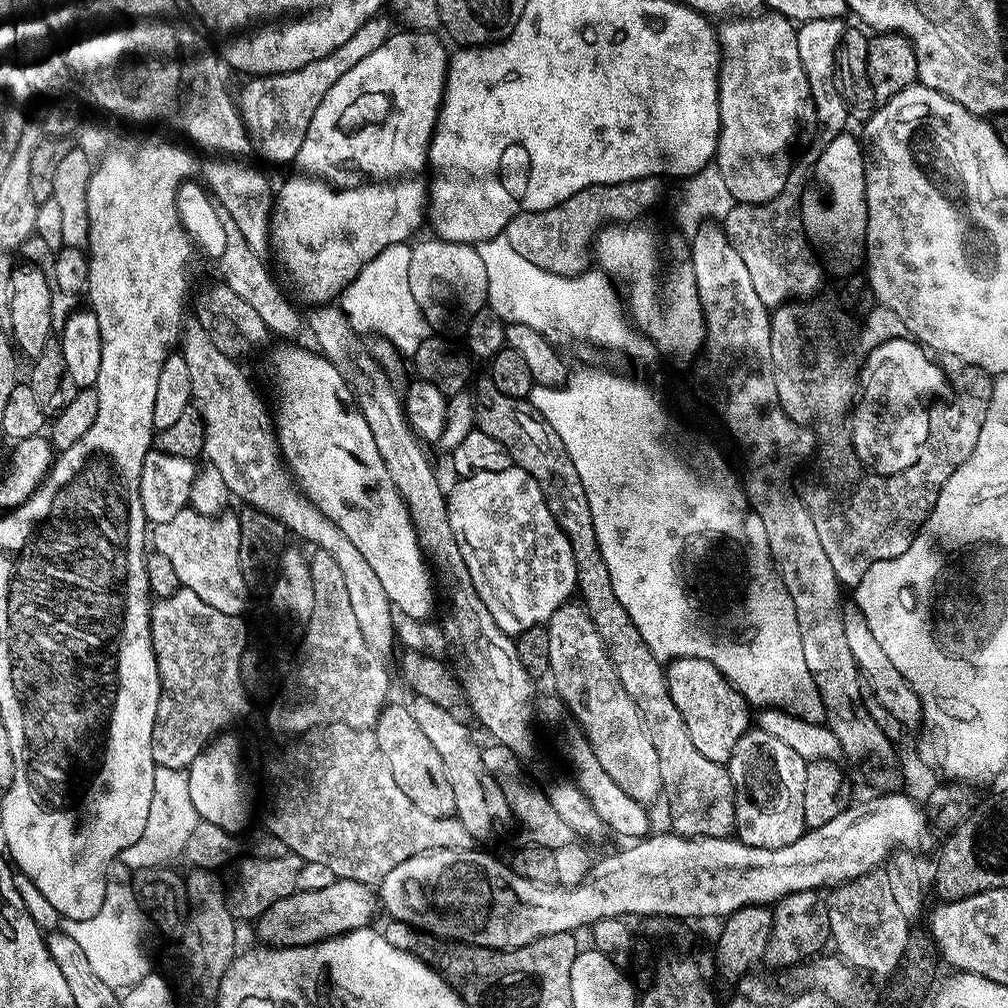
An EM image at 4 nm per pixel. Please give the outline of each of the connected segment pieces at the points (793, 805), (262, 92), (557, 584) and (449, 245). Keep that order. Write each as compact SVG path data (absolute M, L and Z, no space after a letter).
M752 732L738 746L730 761L732 777L736 783L737 816L740 819L738 836L749 848L775 846L781 848L794 842L809 827L810 817L806 810L806 769L808 761L804 760L791 744L785 743L776 735Z
M374 18L366 22L362 30L350 34L350 38L346 38L346 42L338 46L338 50L326 54L318 62L285 76L259 77L248 96L242 100L242 115L245 121L258 118L260 124L300 124L300 120L304 120L304 124L314 126L314 118L322 102L326 102L330 90L334 90L334 86L338 86L338 82L342 82L342 78L346 78L346 74L350 74L350 70L354 70L354 66L358 66L358 62L362 62L366 54L378 50L385 38L386 31L384 32L383 26L379 24L379 19Z
M515 463L510 466L502 466L498 470L482 470L478 474L470 474L469 476L456 474L453 477L449 484L447 481L443 485L444 513L448 519L448 528L450 532L456 535L456 540L460 543L461 549L459 548L459 551L464 557L464 568L468 572L468 577L478 594L478 598L486 606L494 626L502 634L515 638L519 632L526 630L526 626L548 624L552 619L552 615L571 601L568 600L571 596L573 599L577 586L574 578L574 558L570 554L570 542L566 542L566 534L561 530L560 523L551 516L550 510L547 509L546 500L543 497L542 490L539 489L538 482L534 480L534 476L525 467Z
M427 239L413 245L414 253L409 265L411 288L421 307L425 308L432 326L448 328L456 320L471 319L485 307L489 290L488 264L483 253L471 243Z

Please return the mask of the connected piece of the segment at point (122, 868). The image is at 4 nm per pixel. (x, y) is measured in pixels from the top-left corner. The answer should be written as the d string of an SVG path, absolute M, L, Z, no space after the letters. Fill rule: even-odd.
M118 855L111 856L106 862L104 897L98 906L98 910L94 910L94 914L90 914L81 920L61 919L59 935L66 937L70 942L74 942L74 946L78 946L78 950L86 958L88 967L92 969L98 979L105 980L113 986L135 984L136 980L142 978L142 974L149 972L160 959L161 929L158 927L155 918L146 910L146 906L142 906L142 902L138 902L138 898L134 894L132 865Z

